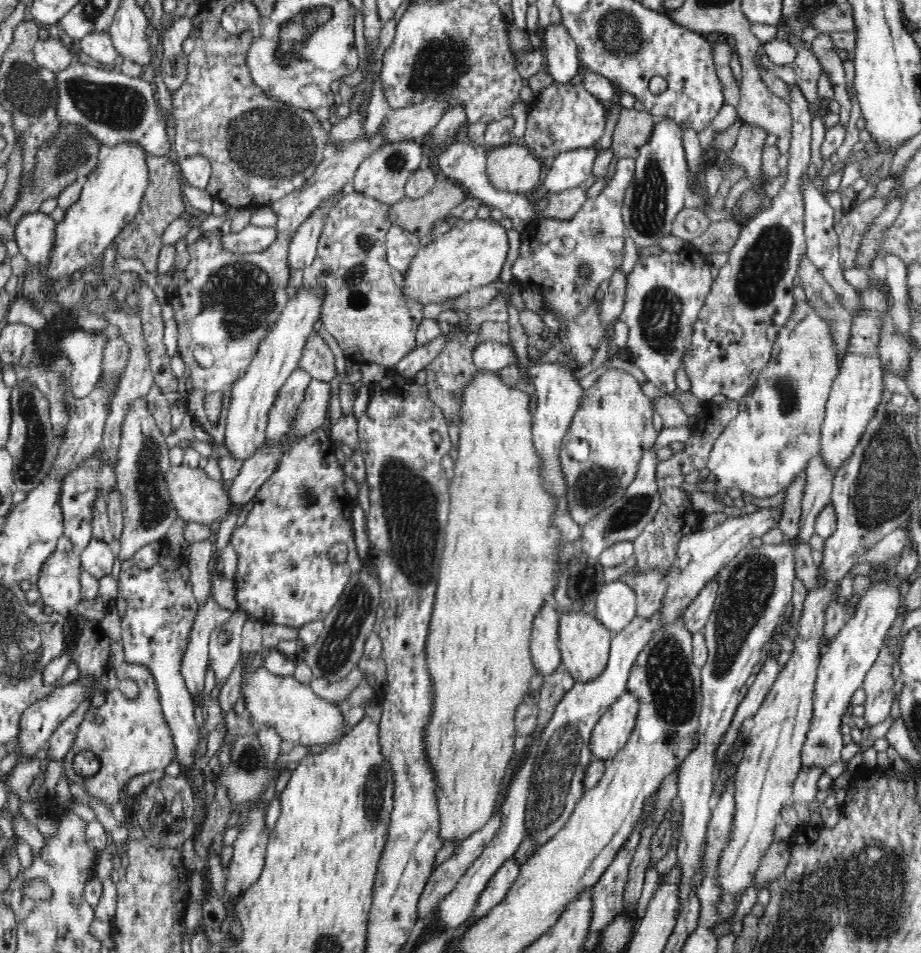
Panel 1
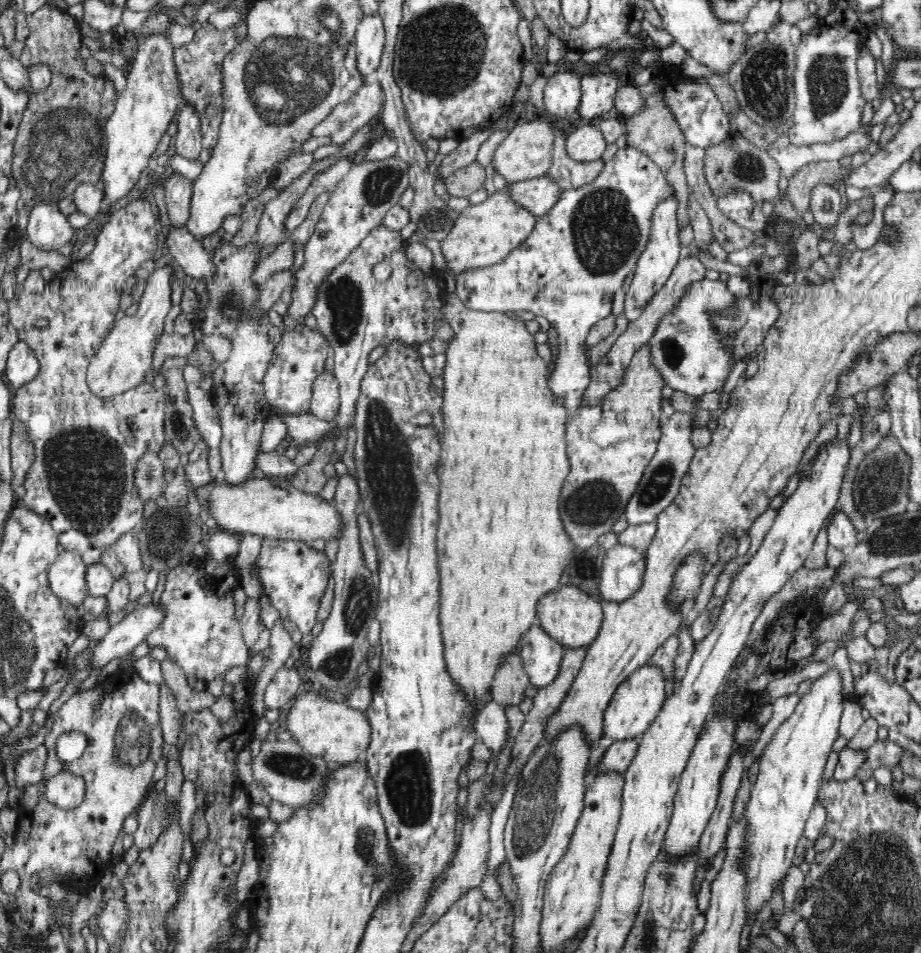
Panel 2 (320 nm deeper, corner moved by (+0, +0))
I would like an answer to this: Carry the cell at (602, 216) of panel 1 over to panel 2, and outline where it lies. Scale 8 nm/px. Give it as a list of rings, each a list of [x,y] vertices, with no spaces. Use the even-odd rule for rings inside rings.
[[[626,145],[605,163],[594,181],[560,192],[550,212],[537,218],[528,239],[514,248],[506,259],[487,267],[459,272],[455,277],[455,293],[470,309],[503,313],[527,310],[550,322],[558,333],[559,346],[554,369],[550,370],[549,388],[564,407],[582,406],[582,393],[590,384],[589,362],[584,355],[586,335],[596,322],[610,316],[616,290],[622,288],[622,282],[635,270],[642,252],[650,243],[650,222],[656,206],[672,194],[675,194],[674,188],[661,169],[648,156]]]

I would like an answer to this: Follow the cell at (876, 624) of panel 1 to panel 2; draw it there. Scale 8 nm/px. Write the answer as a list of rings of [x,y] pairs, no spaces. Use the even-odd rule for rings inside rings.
[[[835,666],[822,674],[820,678],[812,681],[810,691],[801,697],[796,705],[796,710],[791,716],[780,724],[772,740],[766,745],[761,754],[759,772],[751,788],[750,798],[745,808],[747,820],[747,847],[745,848],[744,873],[746,883],[745,914],[756,914],[768,904],[774,894],[778,882],[782,883],[789,868],[795,864],[796,846],[804,834],[806,820],[816,804],[822,772],[832,751],[834,741],[840,736],[840,720],[842,718],[843,704],[849,698],[842,692],[842,677]]]

